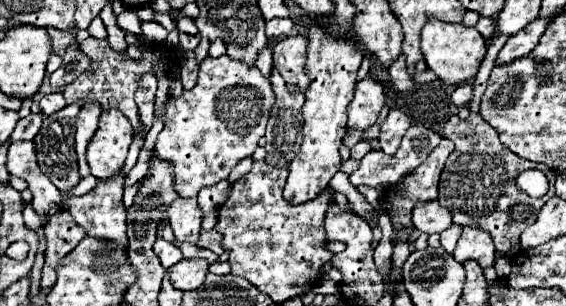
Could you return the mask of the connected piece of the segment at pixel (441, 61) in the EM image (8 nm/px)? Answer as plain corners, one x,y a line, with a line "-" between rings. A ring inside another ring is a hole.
429,17
421,29
421,51
425,55
427,67
435,71
439,79
449,85
461,85
475,77
487,49
483,35
475,27
465,27
463,23
445,23
437,17

